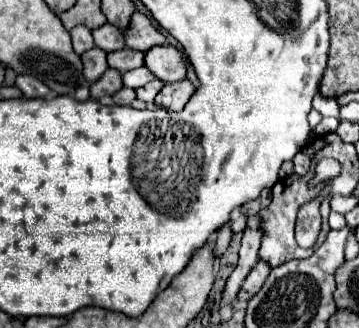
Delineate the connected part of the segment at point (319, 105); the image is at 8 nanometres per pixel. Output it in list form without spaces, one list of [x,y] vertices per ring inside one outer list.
[[[318,93],[316,99],[314,99],[314,109],[322,117],[336,117],[338,119],[338,103],[336,103],[336,99],[328,99],[328,97]]]

